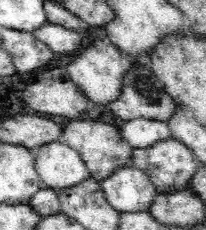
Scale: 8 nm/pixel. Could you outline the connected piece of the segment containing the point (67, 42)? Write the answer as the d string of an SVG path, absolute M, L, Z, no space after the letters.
M52 23L42 24L34 30L33 35L48 45L55 53L66 54L70 57L71 54L76 54L83 45L83 35L79 31L68 30L62 26Z

